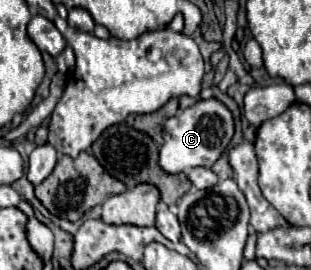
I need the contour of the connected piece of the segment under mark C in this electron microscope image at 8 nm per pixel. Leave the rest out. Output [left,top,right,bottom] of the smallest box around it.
[160,98,234,174]

